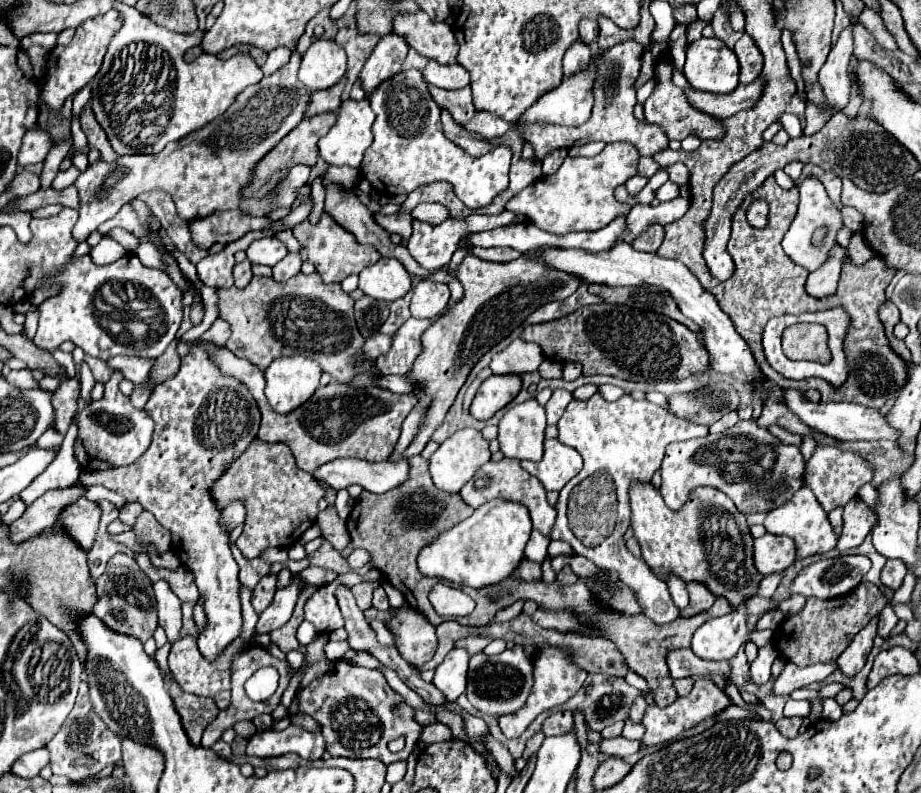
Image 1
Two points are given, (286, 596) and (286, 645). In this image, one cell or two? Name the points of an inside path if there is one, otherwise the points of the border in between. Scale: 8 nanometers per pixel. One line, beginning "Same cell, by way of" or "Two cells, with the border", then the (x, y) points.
Two cells, with the border (269, 634), (275, 629), (280, 629), (291, 620), (293, 611), (297, 606), (297, 601), (304, 594)

